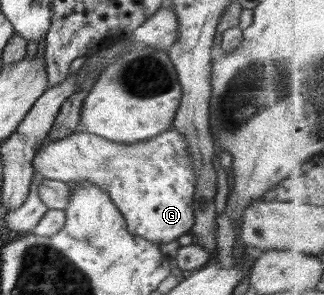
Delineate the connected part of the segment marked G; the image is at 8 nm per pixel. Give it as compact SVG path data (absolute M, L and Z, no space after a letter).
M174 128L157 134L147 141L126 144L106 140L96 134L83 130L72 131L64 138L52 141L42 146L32 160L34 173L40 173L45 179L54 179L62 182L92 182L108 194L112 203L122 214L127 223L127 230L138 238L152 243L171 243L180 236L188 234L193 226L194 191L196 191L196 170L192 158L188 154L186 140Z

